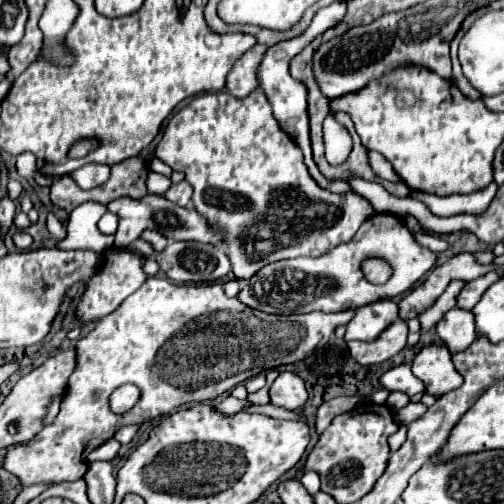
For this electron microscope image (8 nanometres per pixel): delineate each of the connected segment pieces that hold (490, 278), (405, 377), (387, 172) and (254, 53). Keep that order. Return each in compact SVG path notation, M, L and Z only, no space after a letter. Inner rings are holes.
M490 271L490 273L482 275L482 277L478 277L478 279L468 281L468 283L464 285L464 289L462 289L462 291L458 293L458 297L456 297L456 307L460 307L460 309L472 309L472 307L480 301L482 293L484 293L492 283L496 283L498 279L500 279L500 275L498 275L496 271Z
M398 365L390 371L386 371L382 377L380 377L380 383L388 389L388 391L402 391L406 395L416 395L416 393L424 393L424 383L414 375L410 373L410 367L408 365Z
M368 151L368 161L370 161L372 171L374 171L380 179L384 179L384 181L392 181L392 183L402 183L400 177L398 177L398 173L392 169L392 165L390 165L380 153L376 153L376 151Z
M256 45L236 61L236 65L228 73L228 81L226 81L226 89L232 97L244 99L244 97L248 97L248 93L258 89L256 73L258 73L258 65L260 65L260 55L266 49L268 49L266 45Z

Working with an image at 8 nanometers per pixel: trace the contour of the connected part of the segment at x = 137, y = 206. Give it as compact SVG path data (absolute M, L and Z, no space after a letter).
M146 195L142 199L132 199L132 197L118 197L116 201L110 201L108 203L108 211L116 213L120 217L120 225L118 225L118 231L116 231L116 239L114 239L114 245L116 247L128 247L134 239L138 239L142 235L142 231L146 229L154 229L154 231L160 231L164 237L168 239L176 239L176 241L204 241L204 243L216 243L216 245L222 245L222 235L216 235L210 231L208 227L208 221L198 215L198 211L194 209L186 209L186 207L180 207L172 201L168 201L166 197L162 195Z

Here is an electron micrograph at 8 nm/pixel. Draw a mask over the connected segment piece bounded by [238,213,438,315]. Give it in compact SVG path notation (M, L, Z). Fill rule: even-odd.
M374 213L374 217L368 217L368 221L364 221L364 225L356 231L356 237L352 237L348 243L338 245L336 249L330 249L320 257L296 257L266 265L252 279L242 281L242 291L238 299L252 309L276 315L348 311L360 305L368 305L380 299L392 299L406 293L434 267L436 259L436 253L416 243L406 227L404 217L398 217L394 213ZM366 257L384 257L394 269L392 279L384 285L368 283L360 271L360 263Z

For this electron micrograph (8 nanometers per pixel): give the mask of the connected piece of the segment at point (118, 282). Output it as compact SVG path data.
M124 249L106 251L100 271L88 281L86 291L84 291L82 299L80 299L80 305L78 305L78 311L76 311L78 319L82 323L90 323L94 319L102 319L104 315L112 313L128 295L132 295L146 279L148 277L142 271L142 257L140 255L124 251Z

